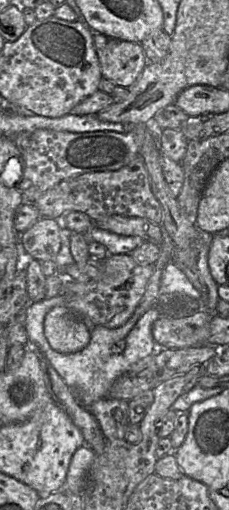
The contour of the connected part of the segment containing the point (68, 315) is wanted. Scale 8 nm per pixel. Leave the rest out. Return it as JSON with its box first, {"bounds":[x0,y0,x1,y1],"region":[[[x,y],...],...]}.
{"bounds":[44,305,91,354],"region":[[[65,305],[50,310],[44,319],[44,334],[52,349],[70,354],[84,349],[91,340],[91,327]]]}

